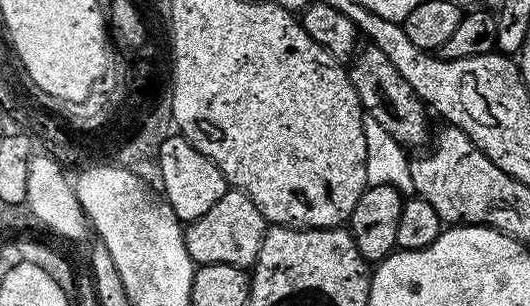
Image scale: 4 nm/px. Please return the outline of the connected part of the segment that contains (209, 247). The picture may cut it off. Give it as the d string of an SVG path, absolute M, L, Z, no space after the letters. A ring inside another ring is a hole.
M232 187L226 188L223 199L219 199L219 203L215 203L215 207L207 211L207 215L184 226L187 255L193 260L194 266L211 263L252 266L259 255L266 228L264 215L259 211L259 207L255 207L255 203L251 203L248 195Z

